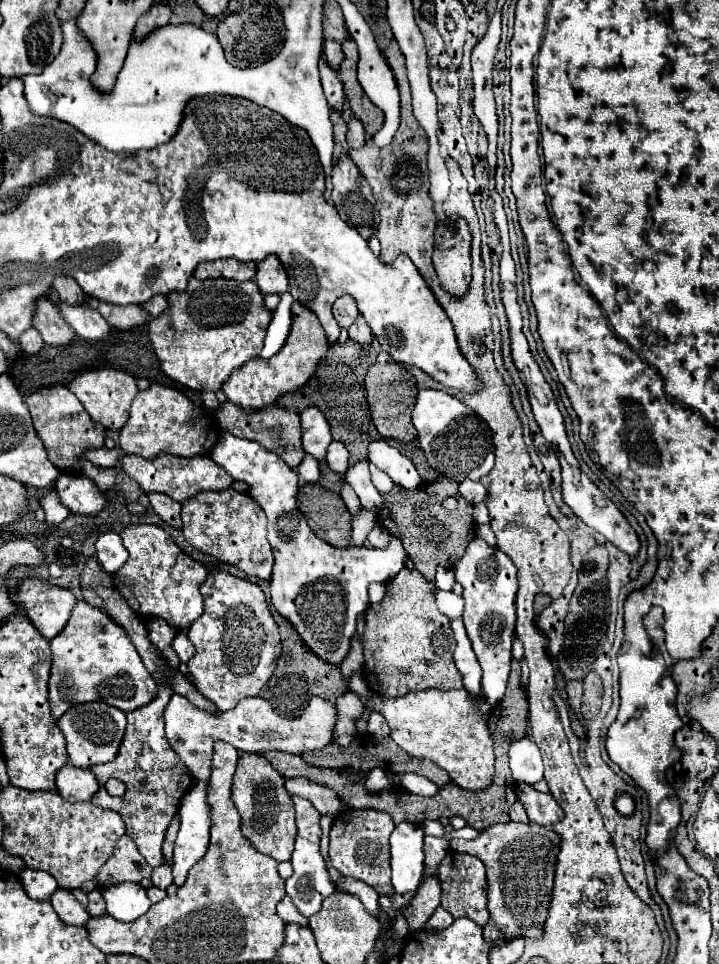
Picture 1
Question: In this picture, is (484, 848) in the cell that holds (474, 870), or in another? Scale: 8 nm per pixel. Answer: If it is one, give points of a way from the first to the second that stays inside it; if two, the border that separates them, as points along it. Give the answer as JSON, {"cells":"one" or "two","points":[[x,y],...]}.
{"cells":"two","points":[[450,851],[472,854],[485,865],[488,880],[487,910],[489,911],[489,919],[483,927]]}

